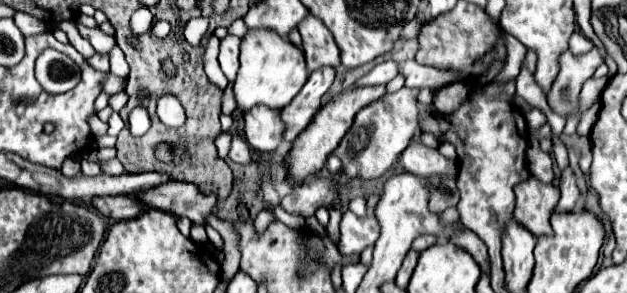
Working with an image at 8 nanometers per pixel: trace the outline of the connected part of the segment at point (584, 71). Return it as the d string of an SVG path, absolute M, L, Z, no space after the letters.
M594 46L586 54L572 54L570 50L564 50L560 54L560 72L552 84L548 98L548 104L554 112L560 116L568 116L576 110L578 106L578 94L582 84L594 74L594 70L600 66L602 56L600 48Z

